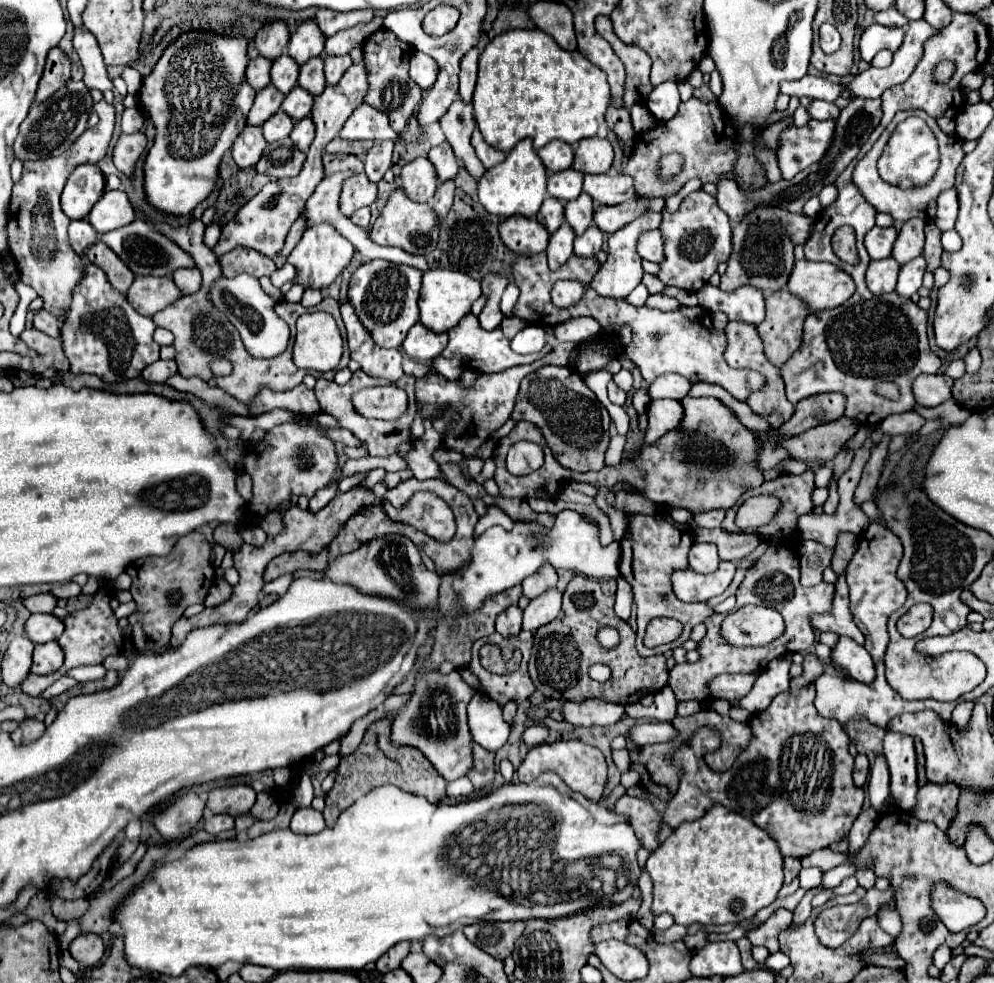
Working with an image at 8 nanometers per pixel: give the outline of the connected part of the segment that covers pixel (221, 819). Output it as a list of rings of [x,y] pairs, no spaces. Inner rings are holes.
[[[211,815],[207,821],[205,821],[205,831],[207,833],[221,833],[221,831],[227,831],[227,829],[235,829],[235,823],[233,823],[233,817],[231,815]]]

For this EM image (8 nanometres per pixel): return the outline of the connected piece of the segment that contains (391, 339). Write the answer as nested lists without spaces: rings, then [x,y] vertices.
[[[373,259],[365,265],[361,265],[349,281],[349,303],[355,309],[355,315],[365,325],[367,333],[373,337],[375,345],[379,347],[401,347],[407,331],[419,321],[419,307],[417,297],[421,289],[421,277],[423,273],[407,267],[397,265],[383,259]]]

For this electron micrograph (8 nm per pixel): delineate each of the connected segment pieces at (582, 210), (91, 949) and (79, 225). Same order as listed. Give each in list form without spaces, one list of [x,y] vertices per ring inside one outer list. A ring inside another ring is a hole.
[[[581,193],[575,201],[565,203],[565,219],[577,235],[585,233],[585,229],[593,223],[593,211],[595,205],[587,193]]]
[[[83,933],[79,937],[75,937],[69,945],[69,951],[73,955],[73,959],[81,965],[81,967],[93,967],[101,961],[103,953],[105,953],[105,945],[103,939],[95,933]]]
[[[81,219],[81,221],[71,221],[69,225],[69,239],[71,239],[71,247],[75,253],[79,253],[83,257],[83,253],[99,239],[95,229],[91,227],[89,221]]]

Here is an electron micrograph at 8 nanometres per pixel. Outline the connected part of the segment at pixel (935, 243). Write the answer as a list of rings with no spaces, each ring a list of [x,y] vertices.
[[[927,223],[925,225],[925,235],[927,235],[927,241],[925,241],[923,257],[927,261],[927,271],[935,271],[941,263],[941,253],[943,253],[941,231],[933,223]]]

